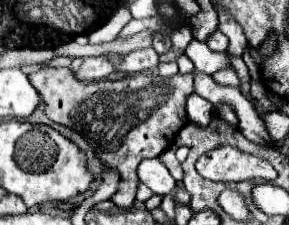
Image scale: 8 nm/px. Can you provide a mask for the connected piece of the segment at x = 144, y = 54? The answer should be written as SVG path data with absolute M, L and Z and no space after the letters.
M146 48L146 50L134 50L130 54L124 56L122 60L122 72L146 72L146 70L154 70L158 64L158 52L154 48Z

